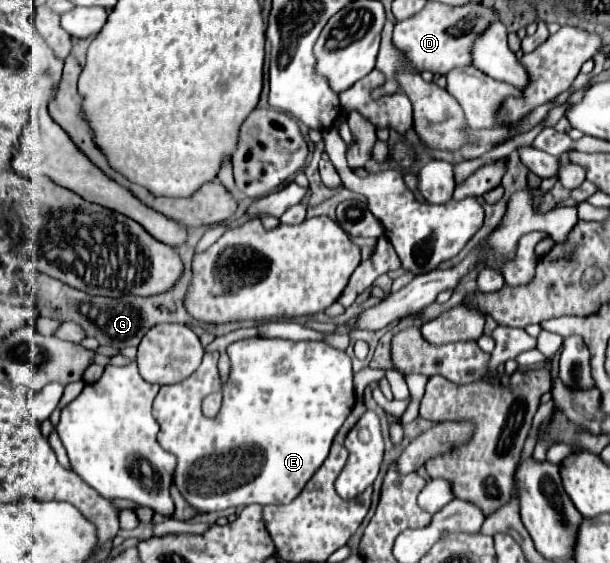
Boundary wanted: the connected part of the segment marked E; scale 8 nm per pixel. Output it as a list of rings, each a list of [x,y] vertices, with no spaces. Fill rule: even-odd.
[[[251,337],[251,339],[243,339],[243,341],[237,341],[237,343],[231,343],[227,347],[227,355],[229,355],[229,361],[231,361],[231,369],[229,369],[229,377],[227,381],[221,381],[219,377],[219,353],[213,351],[213,353],[205,353],[203,357],[203,363],[199,365],[199,369],[187,377],[183,383],[175,383],[171,387],[161,387],[159,395],[155,397],[155,403],[153,403],[153,417],[157,419],[157,423],[161,425],[161,431],[159,431],[159,445],[173,453],[177,457],[177,467],[175,467],[175,473],[173,473],[173,483],[175,487],[179,489],[179,493],[183,495],[183,499],[195,507],[197,511],[201,513],[211,513],[211,511],[223,511],[223,509],[229,509],[229,507],[245,507],[245,505],[251,505],[251,503],[259,503],[259,505],[275,505],[275,503],[289,503],[293,501],[301,489],[305,487],[305,483],[313,477],[313,473],[323,465],[323,461],[327,459],[327,453],[329,453],[329,447],[333,443],[333,437],[337,435],[337,431],[341,429],[343,421],[347,419],[347,415],[351,413],[353,409],[353,403],[355,403],[355,387],[353,387],[353,371],[351,371],[351,357],[345,353],[345,351],[339,351],[331,345],[327,345],[325,341],[283,341],[283,339],[261,339],[261,337]],[[221,391],[223,393],[223,405],[217,413],[217,417],[205,417],[201,413],[201,401],[211,395],[211,393],[217,393]]]

